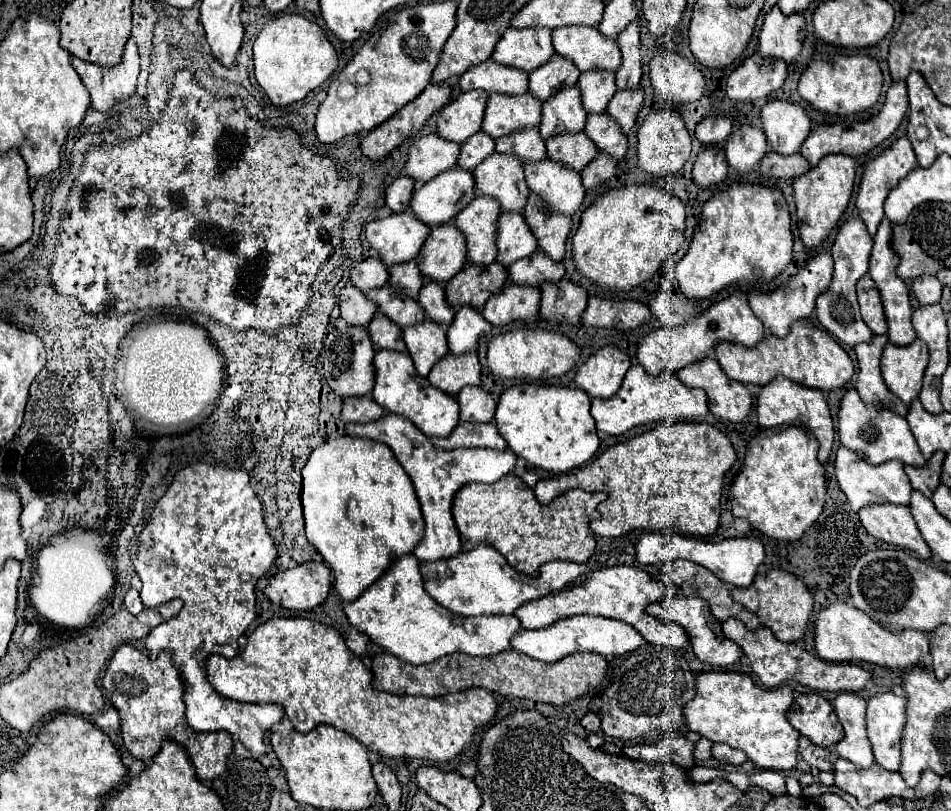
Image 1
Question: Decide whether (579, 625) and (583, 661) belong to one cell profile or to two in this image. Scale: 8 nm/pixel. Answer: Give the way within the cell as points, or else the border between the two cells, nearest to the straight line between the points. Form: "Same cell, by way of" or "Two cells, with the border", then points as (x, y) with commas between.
Two cells, with the border (512, 649), (548, 664), (559, 662), (562, 658), (577, 654), (578, 652), (591, 652), (608, 658)

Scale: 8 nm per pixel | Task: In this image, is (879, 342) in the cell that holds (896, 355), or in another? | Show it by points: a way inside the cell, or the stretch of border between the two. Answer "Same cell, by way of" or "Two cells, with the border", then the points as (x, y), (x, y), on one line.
Two cells, with the border (889, 341), (882, 354), (882, 376), (888, 390), (909, 407)

